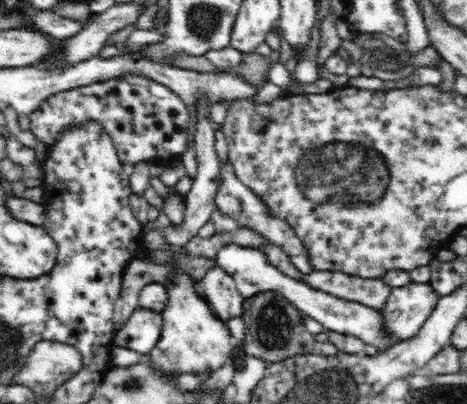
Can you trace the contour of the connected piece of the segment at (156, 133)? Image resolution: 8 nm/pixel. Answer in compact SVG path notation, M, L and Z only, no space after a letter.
M127 73L101 82L77 86L50 94L29 115L30 132L49 148L73 128L97 125L113 142L123 167L130 169L140 161L169 163L187 151L189 110L172 89L139 74Z

